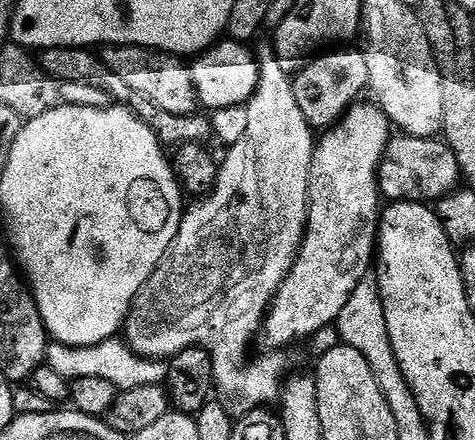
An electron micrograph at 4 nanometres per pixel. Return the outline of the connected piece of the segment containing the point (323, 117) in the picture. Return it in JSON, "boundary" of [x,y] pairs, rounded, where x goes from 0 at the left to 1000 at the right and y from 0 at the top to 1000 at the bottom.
{"boundary":[[[705,109],[699,123],[674,120],[657,130],[636,152],[640,159],[617,177],[617,218],[625,218],[634,257],[655,293],[665,300],[686,298],[716,275],[741,239],[758,230],[756,211],[762,205],[766,211],[777,198],[777,145],[771,120],[762,111],[722,111],[731,109]]]}

